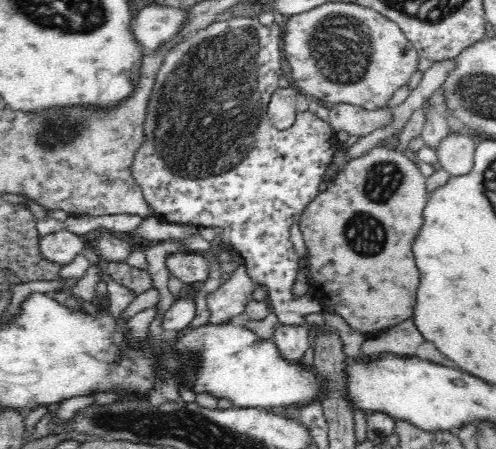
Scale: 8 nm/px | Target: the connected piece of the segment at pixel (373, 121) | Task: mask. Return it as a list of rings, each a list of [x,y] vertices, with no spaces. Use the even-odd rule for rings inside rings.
[[[338,104],[328,106],[332,127],[336,132],[346,131],[351,135],[358,137],[366,136],[376,129],[381,129],[390,122],[390,112],[392,108],[382,108],[376,111],[364,111],[359,107],[350,104]],[[380,114],[380,118],[376,118]],[[384,116],[384,118],[382,118]],[[380,120],[380,122],[378,122]]]

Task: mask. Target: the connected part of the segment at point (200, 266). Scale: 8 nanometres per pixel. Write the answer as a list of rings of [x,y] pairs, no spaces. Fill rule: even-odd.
[[[178,252],[167,256],[168,271],[184,283],[203,283],[210,276],[210,264],[199,252]]]

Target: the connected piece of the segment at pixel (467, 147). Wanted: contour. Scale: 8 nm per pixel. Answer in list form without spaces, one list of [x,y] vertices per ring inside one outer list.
[[[450,132],[437,142],[436,158],[449,175],[462,176],[471,169],[475,146],[470,136]]]

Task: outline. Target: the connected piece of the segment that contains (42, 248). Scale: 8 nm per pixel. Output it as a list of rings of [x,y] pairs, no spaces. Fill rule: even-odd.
[[[61,230],[44,235],[37,242],[39,254],[44,260],[68,266],[74,258],[82,255],[84,251],[84,239],[76,233]]]

